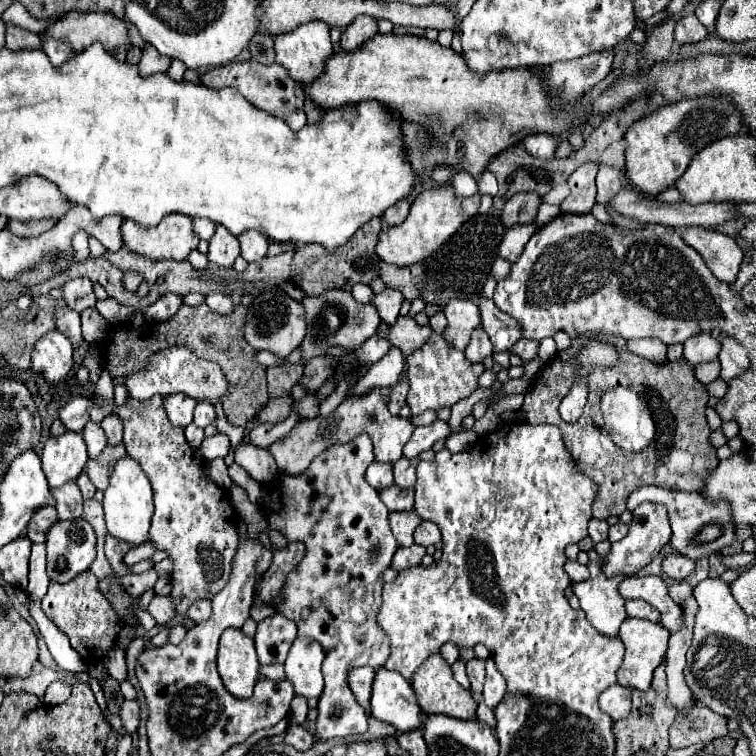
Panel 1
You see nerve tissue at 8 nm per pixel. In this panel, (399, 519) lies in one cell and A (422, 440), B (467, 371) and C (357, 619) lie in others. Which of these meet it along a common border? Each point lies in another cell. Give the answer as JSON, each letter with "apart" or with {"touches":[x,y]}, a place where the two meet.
{"A":"apart","B":"apart","C":{"touches":[391,530]}}

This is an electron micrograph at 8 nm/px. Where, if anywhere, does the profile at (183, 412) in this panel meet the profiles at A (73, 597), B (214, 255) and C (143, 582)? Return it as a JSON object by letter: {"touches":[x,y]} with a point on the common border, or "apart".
{"A":"apart","B":"apart","C":"apart"}

